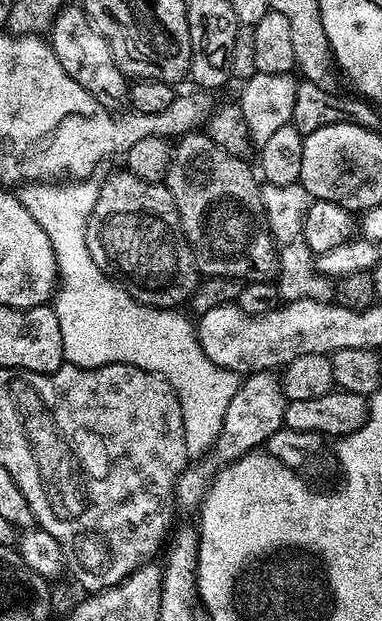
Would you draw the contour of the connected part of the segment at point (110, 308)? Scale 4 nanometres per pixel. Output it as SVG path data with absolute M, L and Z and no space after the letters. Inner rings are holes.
M86 178L81 182L70 182L61 186L55 186L50 182L27 184L18 192L21 203L33 215L34 221L38 222L53 244L56 264L59 268L59 288L54 296L54 307L58 314L58 326L62 326L64 359L67 363L78 365L79 368L101 368L104 364L129 364L153 372L155 376L170 382L182 406L186 450L202 448L207 453L219 436L220 424L226 417L230 398L238 394L241 373L226 370L210 362L210 358L206 358L200 340L196 337L193 321L188 321L183 316L183 311L151 308L149 304L139 304L123 284L113 279L109 273L103 272L98 262L94 262L88 249L88 219L92 217L92 211L100 197L100 186L99 179Z

